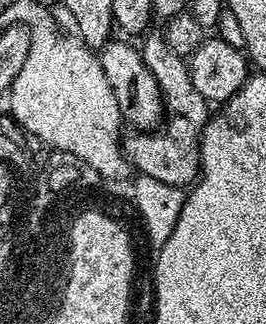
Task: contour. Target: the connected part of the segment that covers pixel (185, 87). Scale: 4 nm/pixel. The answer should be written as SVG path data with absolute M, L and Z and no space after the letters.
M146 42L141 44L140 51L144 64L151 69L152 75L159 82L165 119L160 128L153 132L127 133L121 141L122 152L126 155L127 163L133 169L134 166L138 169L136 171L139 175L181 188L193 187L198 181L202 164L200 139L202 130L206 127L208 104L192 84L187 59L176 56L176 52L172 52L172 48L165 44L153 46L152 43Z

